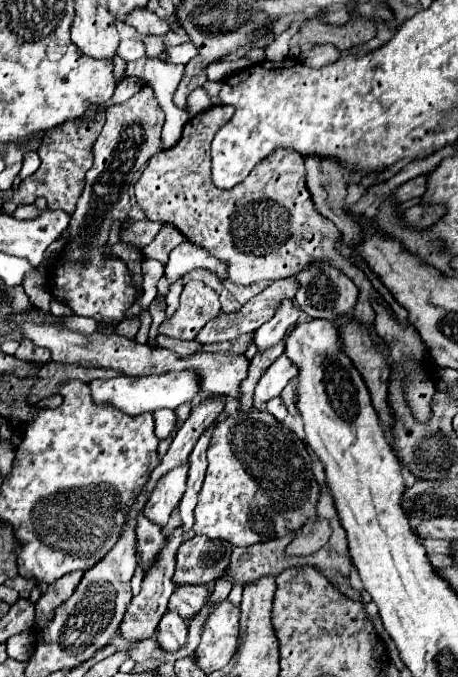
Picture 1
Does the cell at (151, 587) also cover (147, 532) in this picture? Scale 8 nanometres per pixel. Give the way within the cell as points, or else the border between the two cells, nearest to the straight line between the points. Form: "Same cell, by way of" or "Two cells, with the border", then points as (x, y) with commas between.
Two cells, with the border (145, 570), (149, 570), (157, 558), (160, 557), (162, 547), (168, 541), (167, 533)

